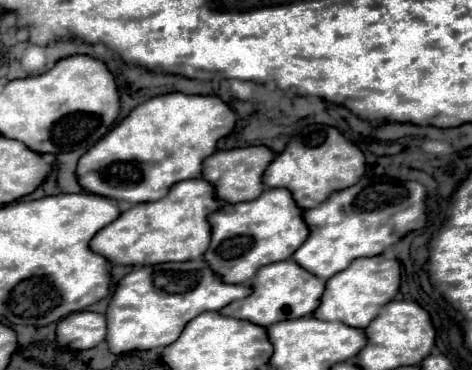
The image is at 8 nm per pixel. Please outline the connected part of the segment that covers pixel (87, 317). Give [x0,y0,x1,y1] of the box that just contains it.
[56,311,108,349]

